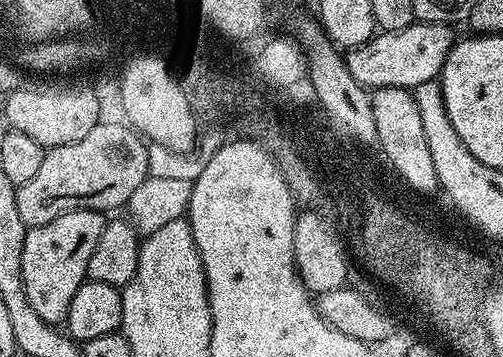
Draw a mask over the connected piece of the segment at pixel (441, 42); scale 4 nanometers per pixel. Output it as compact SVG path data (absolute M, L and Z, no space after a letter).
M411 23L400 31L379 31L371 40L346 52L345 62L353 81L368 89L406 87L414 89L434 83L443 71L445 59L455 44L456 36L445 23Z

